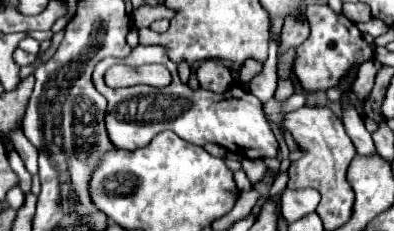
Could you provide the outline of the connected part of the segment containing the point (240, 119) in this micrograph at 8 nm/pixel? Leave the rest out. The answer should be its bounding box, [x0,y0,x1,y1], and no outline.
[93,45,279,159]

